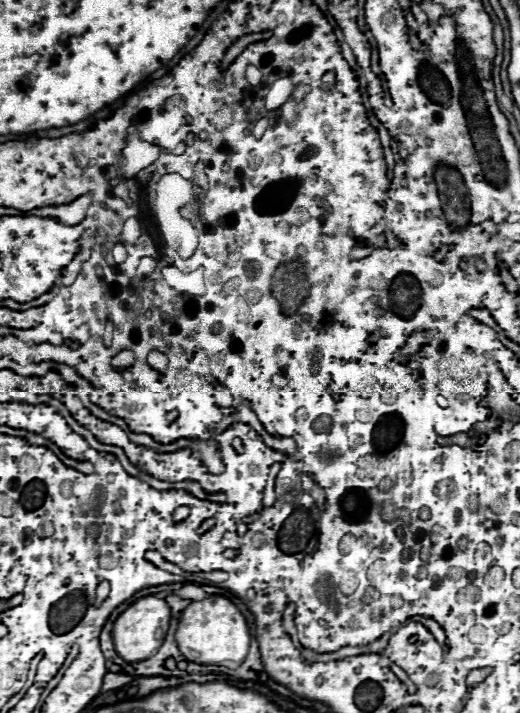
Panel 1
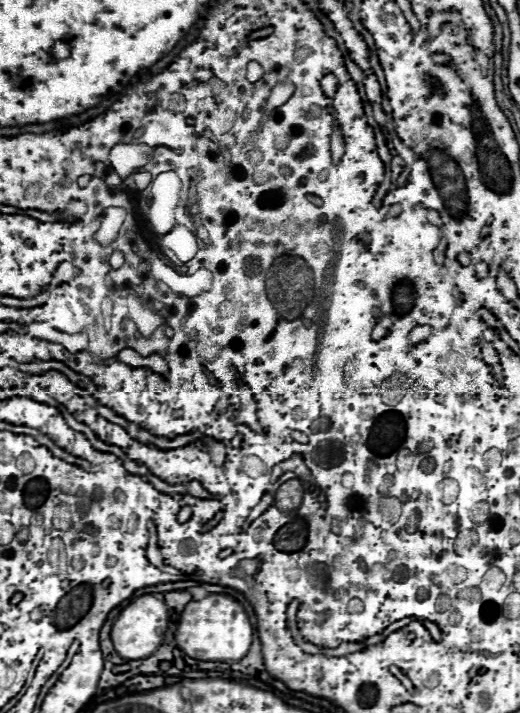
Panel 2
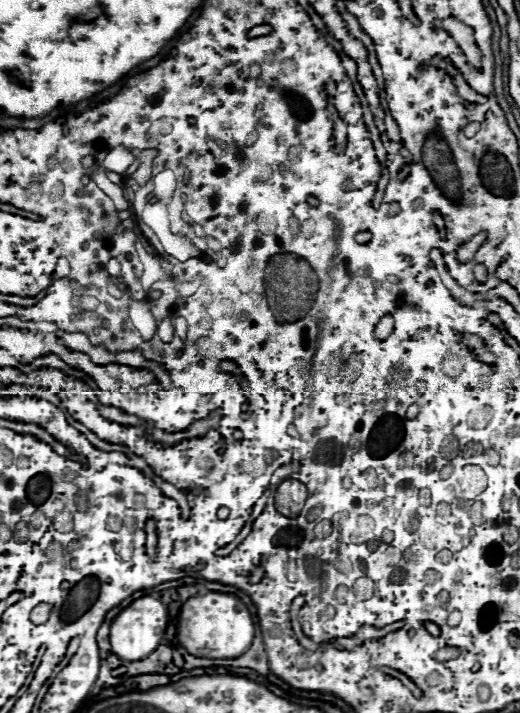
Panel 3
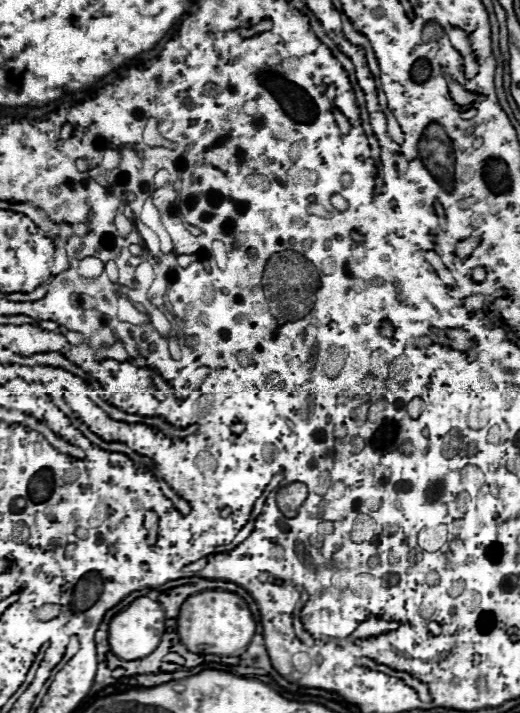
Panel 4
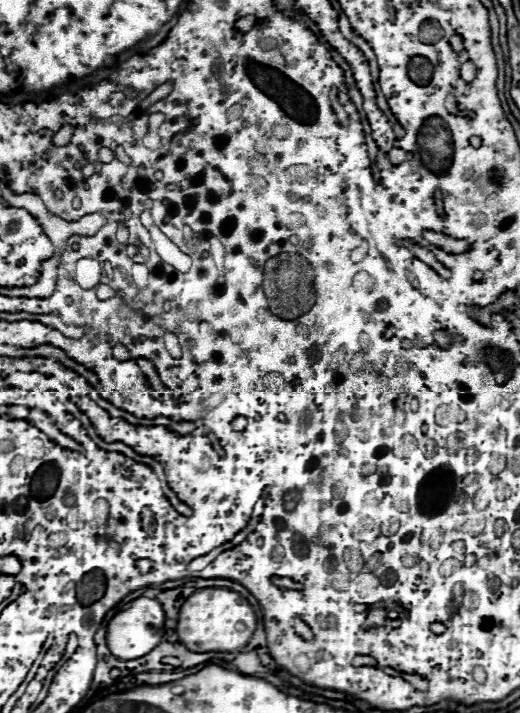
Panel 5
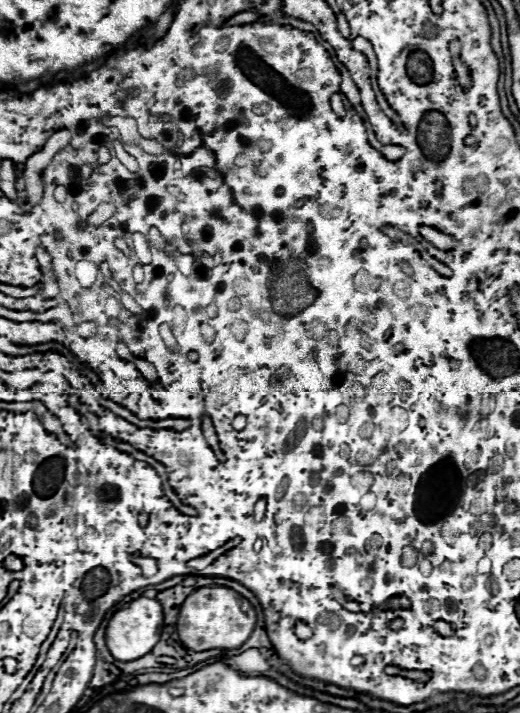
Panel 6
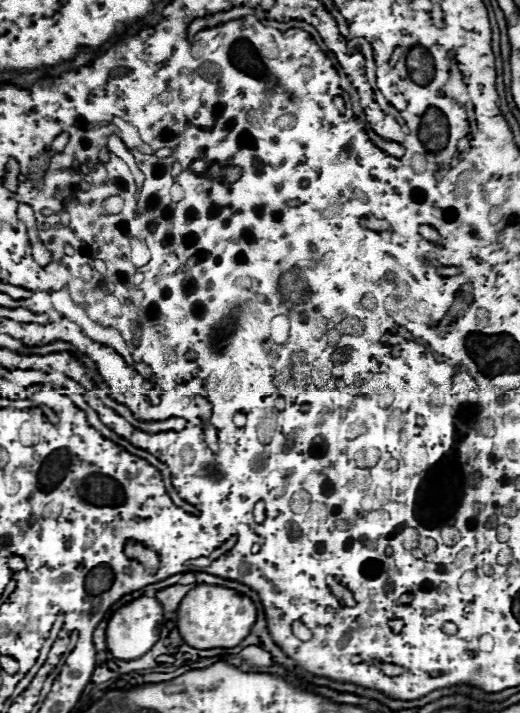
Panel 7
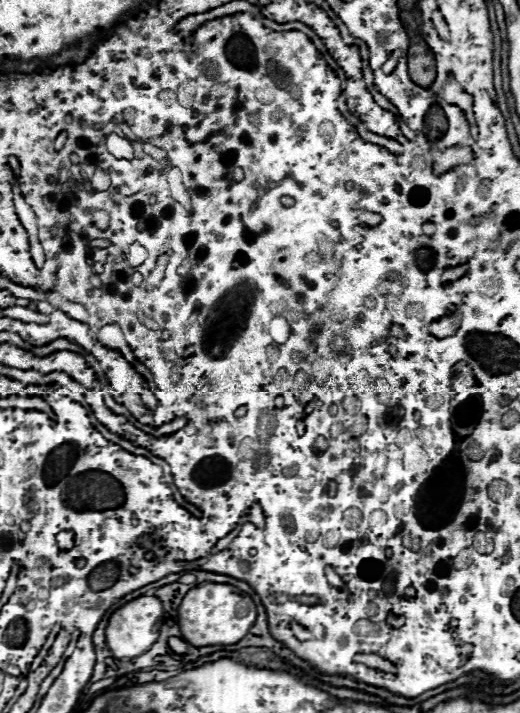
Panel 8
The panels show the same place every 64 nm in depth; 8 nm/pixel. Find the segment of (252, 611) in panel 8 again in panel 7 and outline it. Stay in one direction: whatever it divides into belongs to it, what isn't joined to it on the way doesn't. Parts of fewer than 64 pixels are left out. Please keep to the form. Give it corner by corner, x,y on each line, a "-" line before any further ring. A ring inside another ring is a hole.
200,584
192,588
178,608
178,630
184,642
196,650
210,650
210,648
234,648
238,646
244,636
252,630
252,624
256,622
256,606
254,602
224,586
210,586

